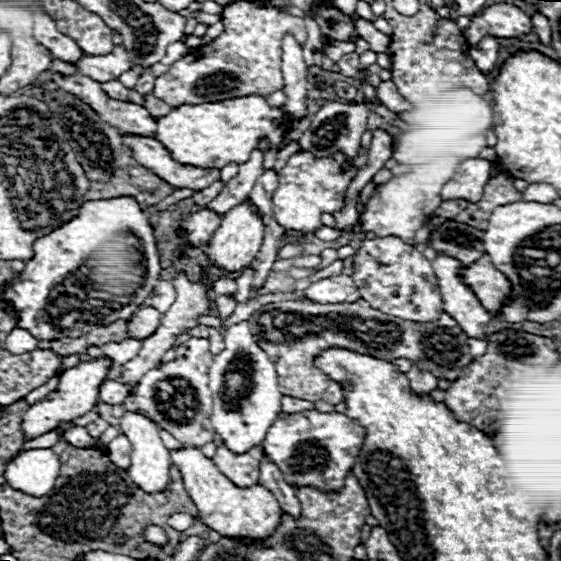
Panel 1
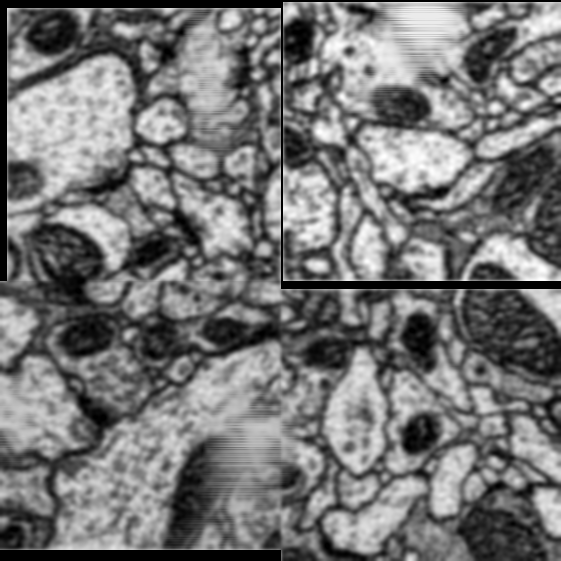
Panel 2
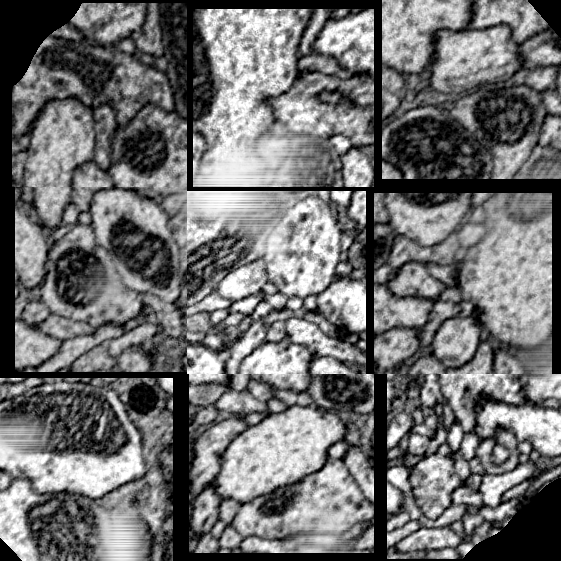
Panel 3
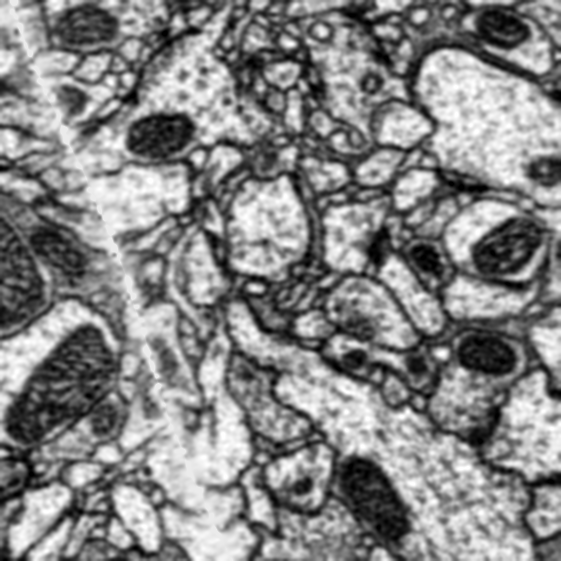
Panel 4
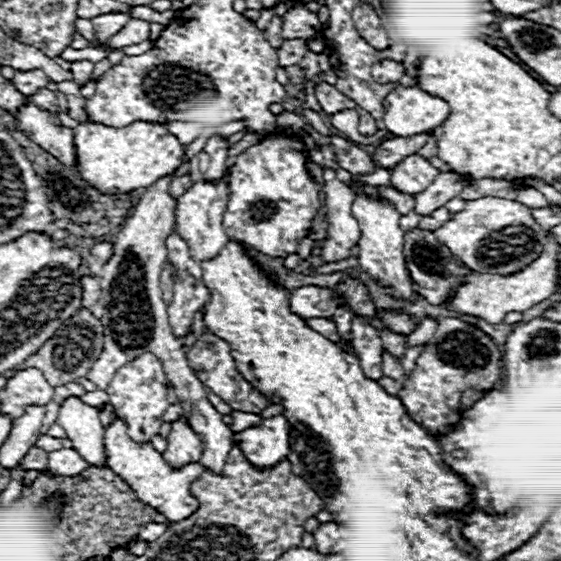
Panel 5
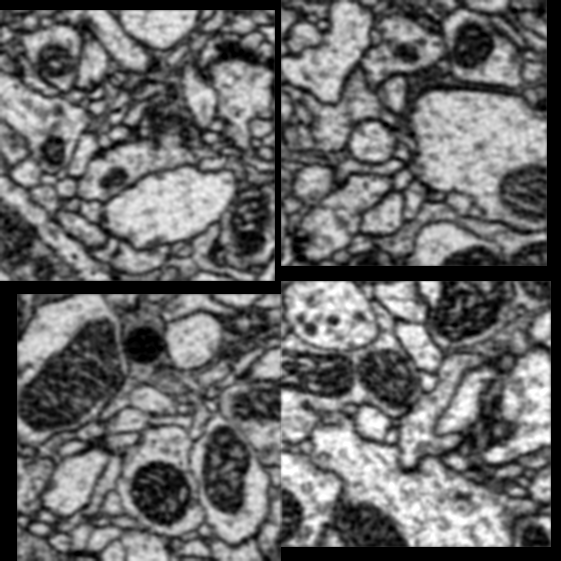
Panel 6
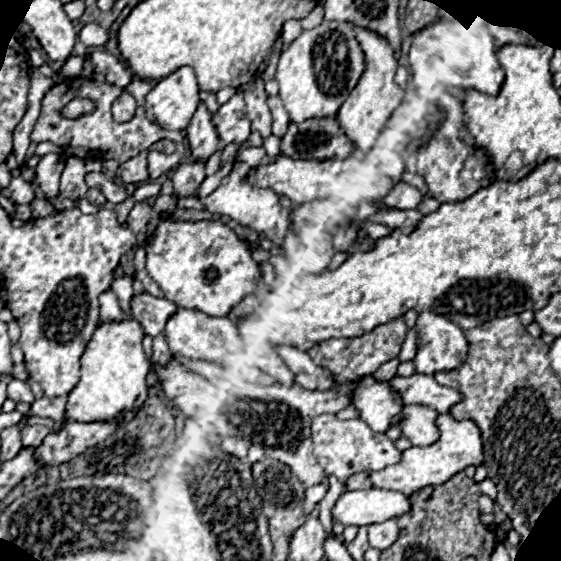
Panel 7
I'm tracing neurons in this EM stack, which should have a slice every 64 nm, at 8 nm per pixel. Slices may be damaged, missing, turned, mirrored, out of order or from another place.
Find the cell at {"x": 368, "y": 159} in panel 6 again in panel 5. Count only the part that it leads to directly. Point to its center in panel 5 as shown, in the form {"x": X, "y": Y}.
{"x": 409, "y": 111}

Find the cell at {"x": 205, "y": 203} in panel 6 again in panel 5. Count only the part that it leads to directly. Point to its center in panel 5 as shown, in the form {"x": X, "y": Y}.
{"x": 117, "y": 161}

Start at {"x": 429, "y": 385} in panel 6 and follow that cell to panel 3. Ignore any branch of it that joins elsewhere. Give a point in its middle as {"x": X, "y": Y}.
{"x": 342, "y": 144}

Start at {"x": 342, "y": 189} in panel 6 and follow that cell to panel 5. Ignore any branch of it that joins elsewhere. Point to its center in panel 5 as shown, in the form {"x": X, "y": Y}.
{"x": 343, "y": 233}

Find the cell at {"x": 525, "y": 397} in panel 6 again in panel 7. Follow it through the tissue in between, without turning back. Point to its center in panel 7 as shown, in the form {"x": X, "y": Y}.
{"x": 526, "y": 114}

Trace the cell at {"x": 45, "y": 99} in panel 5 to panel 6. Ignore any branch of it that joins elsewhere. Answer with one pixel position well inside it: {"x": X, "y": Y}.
{"x": 46, "y": 195}

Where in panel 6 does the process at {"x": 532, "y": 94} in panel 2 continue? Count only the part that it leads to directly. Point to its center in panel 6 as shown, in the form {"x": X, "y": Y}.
{"x": 28, "y": 175}

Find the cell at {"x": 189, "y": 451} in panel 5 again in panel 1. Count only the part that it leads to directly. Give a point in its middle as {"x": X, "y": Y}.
{"x": 243, "y": 469}

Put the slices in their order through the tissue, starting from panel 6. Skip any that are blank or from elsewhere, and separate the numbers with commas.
6, 3, 1, 2, 4, 7, 5

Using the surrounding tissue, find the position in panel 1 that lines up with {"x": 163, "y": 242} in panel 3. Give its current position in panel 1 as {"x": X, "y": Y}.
{"x": 264, "y": 378}

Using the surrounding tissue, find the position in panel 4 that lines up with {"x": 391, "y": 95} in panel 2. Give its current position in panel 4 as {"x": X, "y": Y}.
{"x": 163, "y": 128}

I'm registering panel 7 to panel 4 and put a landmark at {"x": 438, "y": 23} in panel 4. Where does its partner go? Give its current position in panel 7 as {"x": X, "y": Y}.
{"x": 104, "y": 19}

